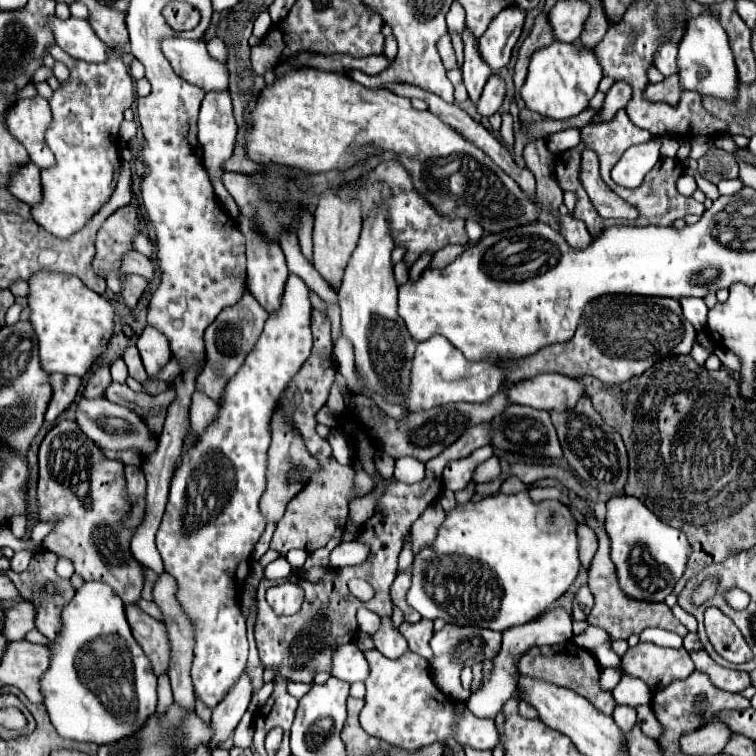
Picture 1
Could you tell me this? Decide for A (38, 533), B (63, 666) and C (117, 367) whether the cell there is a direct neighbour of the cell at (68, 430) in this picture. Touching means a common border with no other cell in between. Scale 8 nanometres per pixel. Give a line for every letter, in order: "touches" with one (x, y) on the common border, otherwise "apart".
A: touches (50, 532)
B: touches (110, 587)
C: apart

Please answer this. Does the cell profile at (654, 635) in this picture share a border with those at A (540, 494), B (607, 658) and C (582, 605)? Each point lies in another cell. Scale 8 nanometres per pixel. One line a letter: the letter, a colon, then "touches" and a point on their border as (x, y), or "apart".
A: touches (662, 629)
B: apart
C: apart

